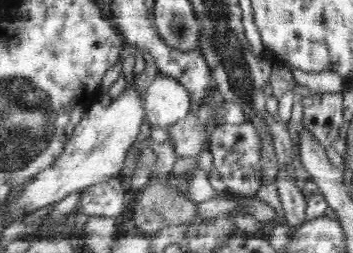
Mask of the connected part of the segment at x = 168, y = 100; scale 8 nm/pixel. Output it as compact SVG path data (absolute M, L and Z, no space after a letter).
M159 72L146 91L145 112L150 130L170 128L191 113L190 93L172 77Z

